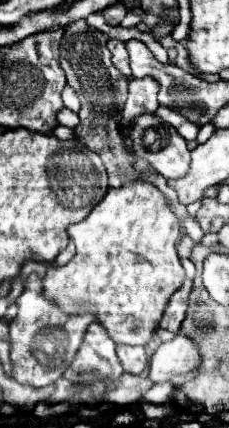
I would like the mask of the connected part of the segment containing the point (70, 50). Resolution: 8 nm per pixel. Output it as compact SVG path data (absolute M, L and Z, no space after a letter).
M84 19L74 21L64 29L64 37L60 43L60 63L66 73L68 85L74 87L82 103L80 125L74 129L78 141L100 155L108 169L110 187L122 187L124 183L142 179L142 175L134 171L134 155L126 151L126 143L122 143L122 133L118 131L118 119L126 103L126 79L112 65L106 41L108 35L96 31Z

